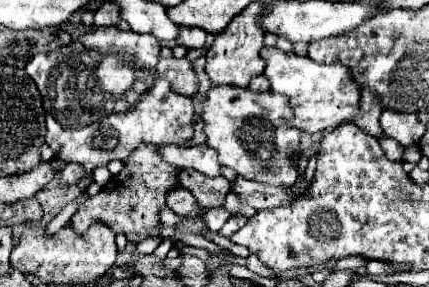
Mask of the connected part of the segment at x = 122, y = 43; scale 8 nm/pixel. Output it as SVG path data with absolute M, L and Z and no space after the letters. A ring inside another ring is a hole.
M94 27L80 39L64 45L52 53L38 53L26 65L26 73L36 83L44 111L46 111L46 143L54 155L66 163L78 163L84 169L84 177L78 181L80 191L86 191L92 183L88 171L106 165L112 159L126 159L140 143L178 145L188 147L192 139L192 99L172 91L168 79L162 79L156 71L160 59L160 43L154 35L138 35L134 31L122 31L118 27ZM58 83L72 83L66 91L66 103L58 105Z

